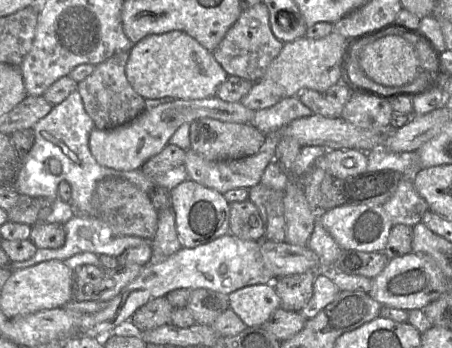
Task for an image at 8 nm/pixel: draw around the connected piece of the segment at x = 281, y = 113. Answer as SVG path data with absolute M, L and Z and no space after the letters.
M297 96L284 97L269 108L255 111L250 124L267 136L274 134L295 119L312 114L313 112Z

